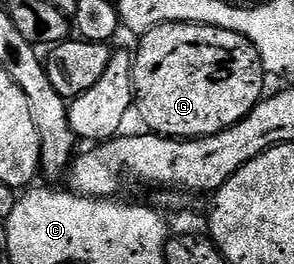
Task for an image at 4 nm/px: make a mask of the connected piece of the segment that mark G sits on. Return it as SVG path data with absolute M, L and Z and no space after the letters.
M160 24L150 32L140 37L141 45L135 48L133 57L133 95L135 97L135 112L141 115L141 120L146 124L150 133L159 136L172 136L174 140L197 140L201 136L214 136L231 126L235 126L250 112L259 101L263 99L266 91L265 79L267 73L261 65L261 54L246 36L232 32L226 28L212 28L209 24Z

